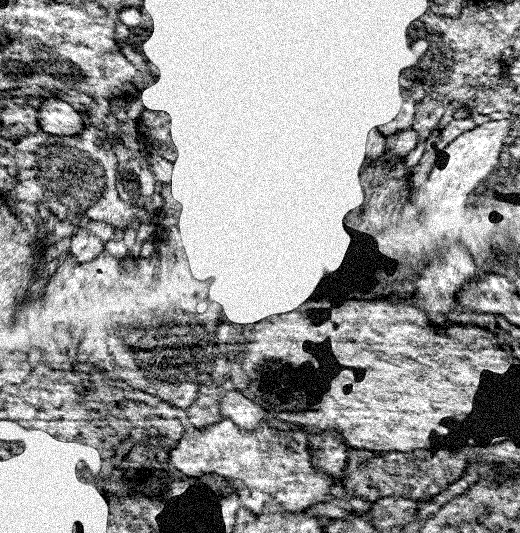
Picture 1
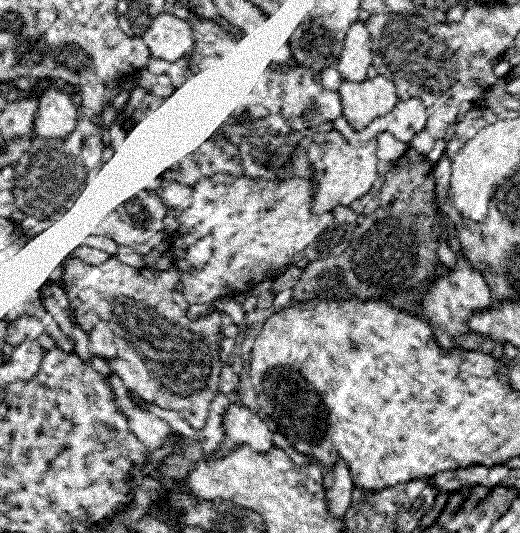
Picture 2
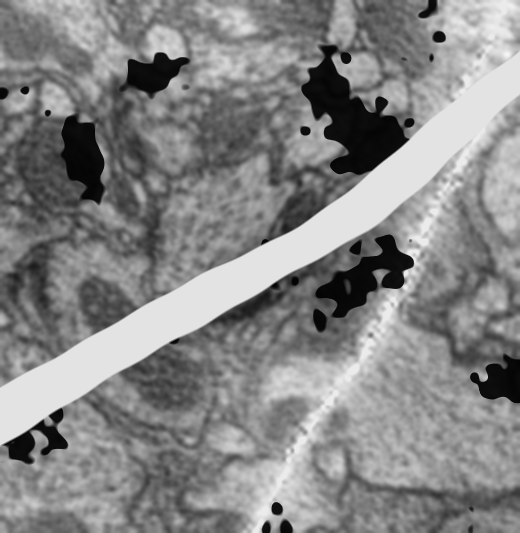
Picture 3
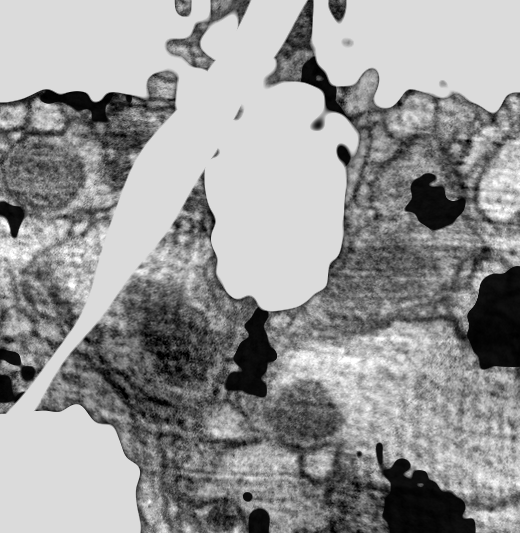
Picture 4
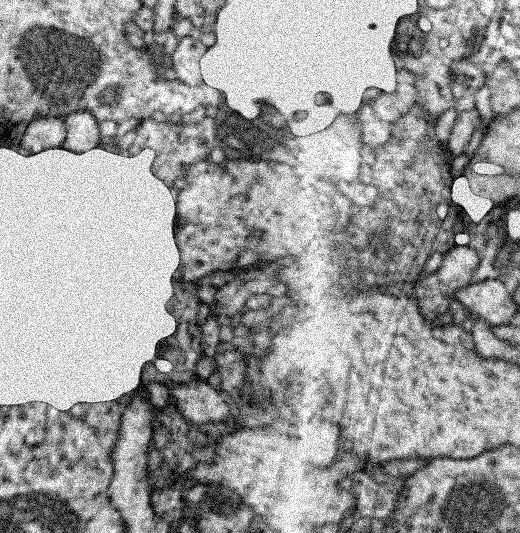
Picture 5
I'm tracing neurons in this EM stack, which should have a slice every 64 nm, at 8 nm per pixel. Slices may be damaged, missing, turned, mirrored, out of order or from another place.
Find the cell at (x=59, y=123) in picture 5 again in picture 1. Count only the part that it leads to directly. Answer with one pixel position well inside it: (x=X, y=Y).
(x=19, y=120)

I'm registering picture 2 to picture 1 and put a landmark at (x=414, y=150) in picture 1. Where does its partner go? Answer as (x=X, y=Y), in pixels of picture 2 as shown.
(x=433, y=149)

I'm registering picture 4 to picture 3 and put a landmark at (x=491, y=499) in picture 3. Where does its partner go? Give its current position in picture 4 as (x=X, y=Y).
(x=498, y=499)

